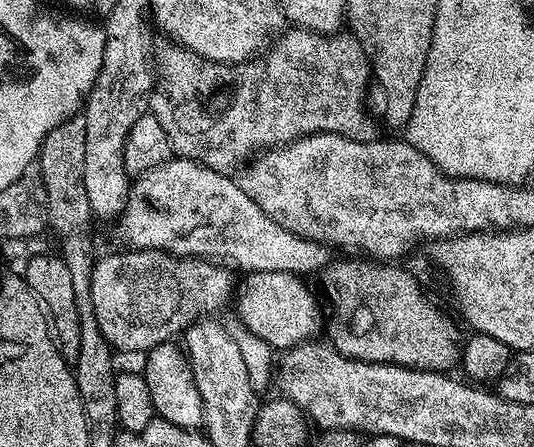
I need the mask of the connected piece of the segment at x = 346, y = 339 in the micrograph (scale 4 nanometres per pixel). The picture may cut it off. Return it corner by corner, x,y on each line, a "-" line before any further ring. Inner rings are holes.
334,259
319,280
325,283
325,292
333,303
333,317
327,320
328,343
341,356
366,360
369,364
398,364
404,368
418,368
424,372
448,373
461,363
463,335
457,324
421,289
421,284
409,272
393,262

